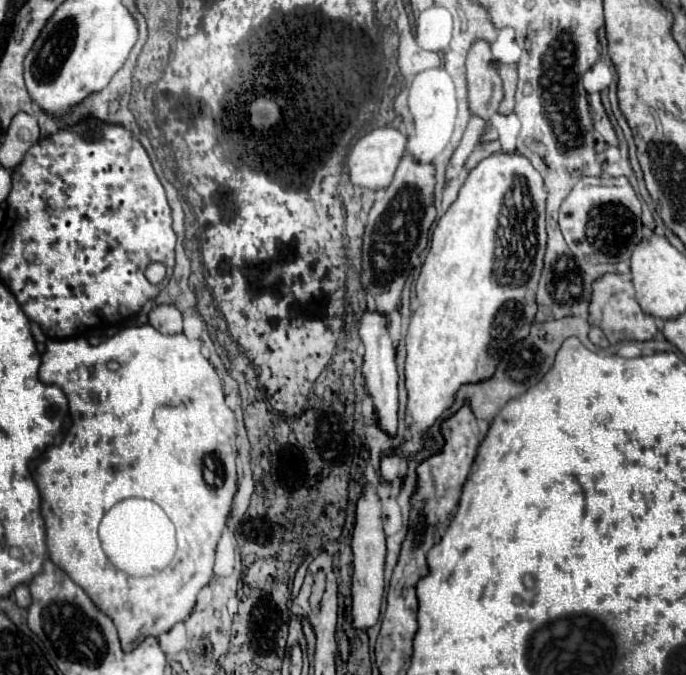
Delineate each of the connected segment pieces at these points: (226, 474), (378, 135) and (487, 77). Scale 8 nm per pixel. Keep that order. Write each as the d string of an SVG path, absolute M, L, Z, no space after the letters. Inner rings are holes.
M149 323L125 327L97 347L81 337L47 341L41 355L39 379L65 391L73 419L65 441L59 447L47 447L35 467L49 557L55 565L61 565L61 569L89 595L95 607L115 623L123 651L133 651L141 639L149 635L159 637L175 623L189 619L197 593L213 577L215 545L225 529L229 505L237 491L235 413L225 405L221 377L201 355L201 341L191 341L183 333L163 335ZM93 393L99 395L99 403L93 403ZM127 497L155 501L177 529L179 553L161 575L127 577L107 561L99 545L97 527L103 513Z
M381 127L381 129L373 129L369 131L365 137L361 137L347 159L347 167L349 167L349 181L357 187L365 187L365 189L385 189L391 183L391 177L395 175L395 169L399 165L399 157L403 155L407 147L407 137L393 127Z
M475 41L467 55L467 87L469 87L469 111L485 121L489 129L491 117L497 113L503 101L503 85L493 59L491 45Z

